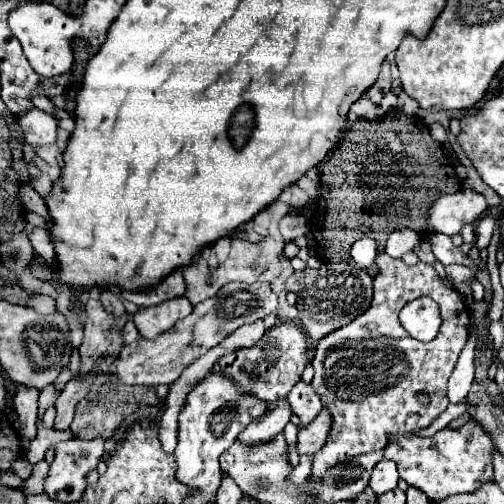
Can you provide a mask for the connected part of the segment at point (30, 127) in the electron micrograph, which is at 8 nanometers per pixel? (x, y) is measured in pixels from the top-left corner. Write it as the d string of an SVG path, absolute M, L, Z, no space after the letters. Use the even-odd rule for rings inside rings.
M33 107L27 109L25 115L19 117L19 125L23 127L25 141L33 145L47 145L55 143L57 139L57 121L49 113Z

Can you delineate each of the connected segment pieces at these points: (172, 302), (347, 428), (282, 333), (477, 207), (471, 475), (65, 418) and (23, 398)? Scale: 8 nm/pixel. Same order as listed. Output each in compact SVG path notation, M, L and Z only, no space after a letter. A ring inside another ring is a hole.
M187 297L169 299L167 303L161 303L161 307L147 307L141 309L133 319L135 325L145 339L155 339L163 331L171 329L179 319L185 319L193 311L193 305Z
M379 253L375 263L379 267L379 273L375 275L375 295L373 295L371 307L361 317L357 317L353 323L349 323L347 327L341 327L339 331L333 331L331 335L323 337L317 345L315 357L311 361L311 365L315 369L315 377L313 377L311 385L317 391L317 395L323 399L323 405L333 415L331 437L329 437L327 445L315 453L313 471L311 471L313 479L319 479L319 475L323 475L327 469L335 467L337 463L343 463L343 459L349 459L349 457L355 457L355 455L361 455L367 451L383 449L389 435L393 435L393 433L399 433L399 431L411 433L411 431L429 427L433 423L433 419L439 413L443 413L443 409L449 405L447 379L451 377L451 371L459 359L459 353L469 337L469 317L467 317L465 303L461 301L461 297L455 289L447 289L441 283L437 271L431 265L419 261L417 265L409 267L401 259L393 259L387 253ZM423 295L437 301L437 305L441 309L441 321L443 321L439 335L429 343L413 339L409 333L405 333L405 329L401 327L401 323L397 319L399 311L409 301L423 297ZM419 393L429 395L429 405L423 405L415 397Z
M287 321L267 331L257 345L221 357L217 365L223 375L239 385L243 393L255 395L265 403L273 403L277 399L283 399L291 387L301 381L301 373L307 365L307 335L299 331L295 323Z
M459 189L453 195L441 195L437 203L429 209L429 223L435 231L445 235L455 235L467 223L475 223L487 213L489 205L485 197L473 189Z
M471 419L457 429L447 427L433 437L399 439L387 445L385 457L397 463L401 479L437 501L457 493L475 493L483 483L493 481L493 451L493 437L479 421Z
M89 375L83 383L79 383L79 381L73 381L73 379L71 379L71 381L65 385L65 389L61 391L61 394L55 403L55 430L64 431L69 429L74 418L75 407L77 403L85 397L85 393L89 391L89 387L91 387L93 379L95 379L95 375Z
M17 387L13 397L13 407L19 417L19 433L29 441L37 437L37 397L39 391L31 391L29 387Z

